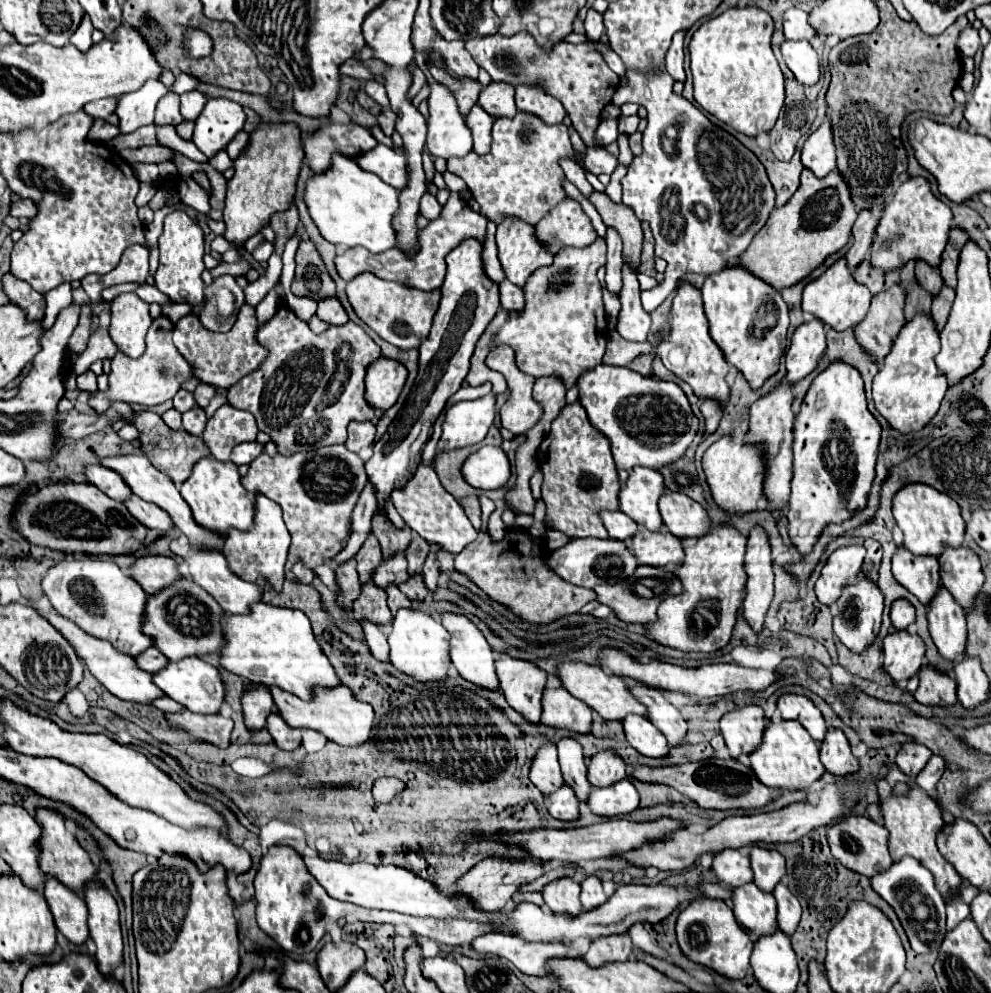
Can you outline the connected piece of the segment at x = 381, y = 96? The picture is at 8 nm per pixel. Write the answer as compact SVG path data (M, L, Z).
M369 80L369 82L365 84L365 92L367 92L375 102L379 102L383 108L389 108L389 98L387 98L387 94L385 94L385 86L383 86L383 84L379 84L379 82L375 82L375 80Z

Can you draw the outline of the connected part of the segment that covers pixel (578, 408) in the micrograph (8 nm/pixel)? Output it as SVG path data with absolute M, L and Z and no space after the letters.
M579 400L565 404L551 424L549 436L537 450L537 462L543 470L543 500L547 504L547 520L569 538L607 538L601 522L601 510L619 510L617 494L621 492L617 466L611 456L611 442L589 422Z

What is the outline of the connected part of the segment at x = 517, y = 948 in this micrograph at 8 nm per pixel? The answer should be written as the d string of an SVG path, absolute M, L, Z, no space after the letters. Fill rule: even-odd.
M497 932L477 936L471 942L471 948L479 954L495 954L507 958L523 974L535 976L547 974L545 960L551 956L581 956L581 952L565 946L563 942L525 942L521 938L503 936Z

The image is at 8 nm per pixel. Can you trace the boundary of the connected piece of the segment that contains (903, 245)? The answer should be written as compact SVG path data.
M923 176L909 178L899 186L891 202L885 206L867 258L873 262L873 266L879 266L883 272L901 268L907 260L917 258L923 258L925 262L937 266L949 238L949 228L953 226L951 218L953 218L951 208L943 204L937 196L933 196L927 178Z

